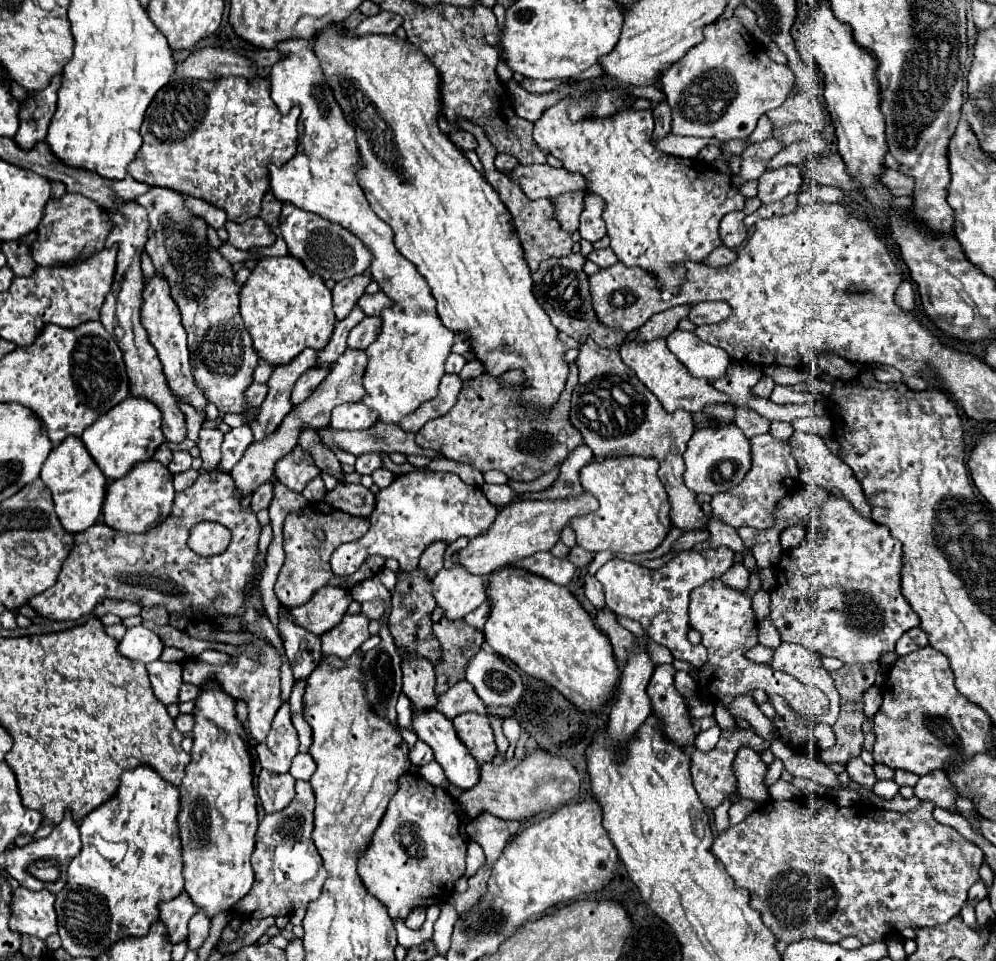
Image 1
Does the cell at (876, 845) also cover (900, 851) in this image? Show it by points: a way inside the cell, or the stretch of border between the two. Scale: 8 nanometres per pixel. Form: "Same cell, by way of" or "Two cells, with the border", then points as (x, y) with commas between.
Same cell, by way of (883, 839)

